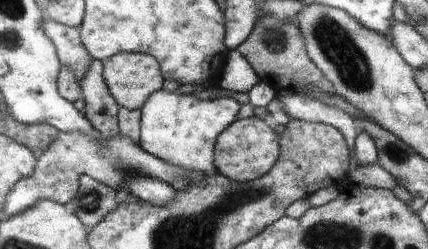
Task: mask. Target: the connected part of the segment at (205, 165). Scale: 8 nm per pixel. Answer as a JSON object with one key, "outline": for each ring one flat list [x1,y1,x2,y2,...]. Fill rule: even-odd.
{"outline":[[160,88,149,96,140,118,140,147,150,155,156,156,169,164,174,164,187,171,196,171,203,175,213,175,216,170,216,144,221,132,231,122,235,123,239,102,223,97,215,102,199,102,191,93,167,91],[199,104,203,104,199,112],[203,116,203,120,199,120]]}

